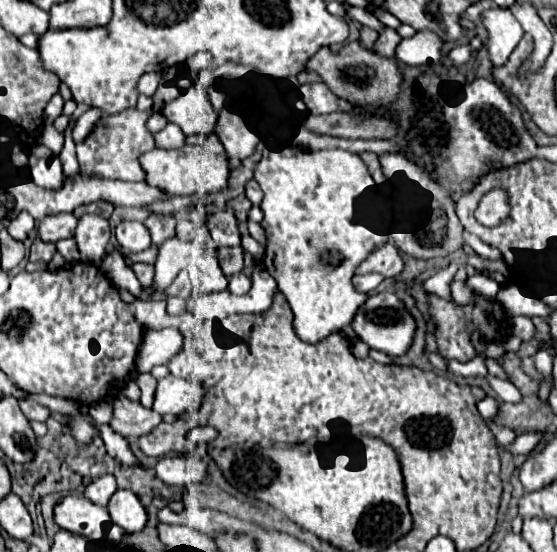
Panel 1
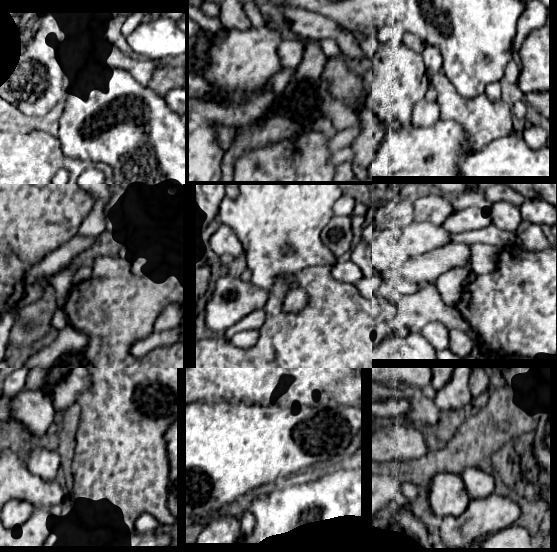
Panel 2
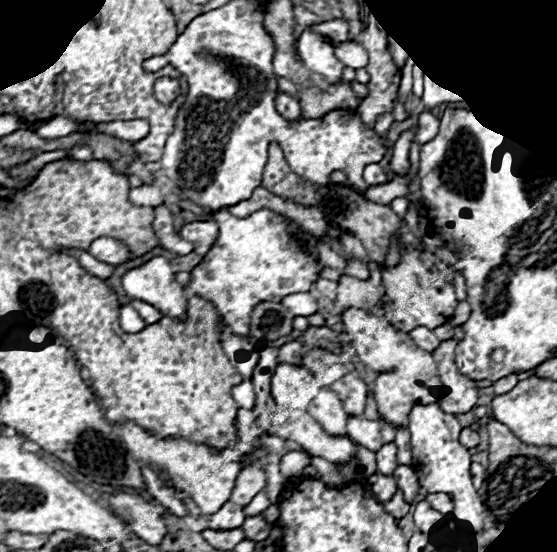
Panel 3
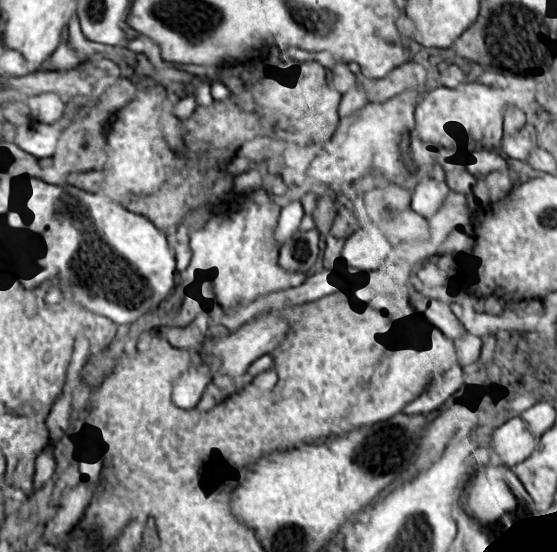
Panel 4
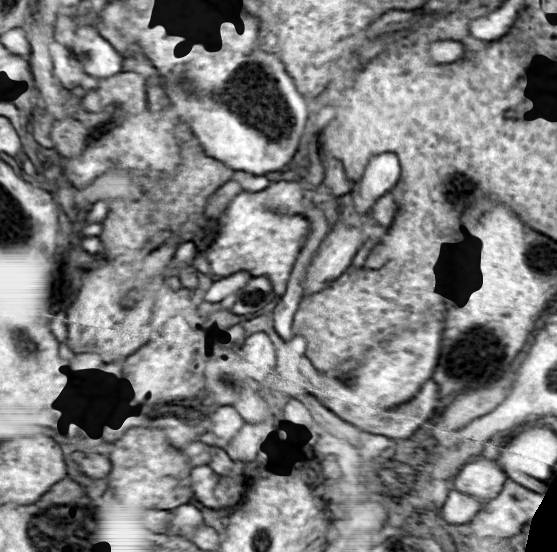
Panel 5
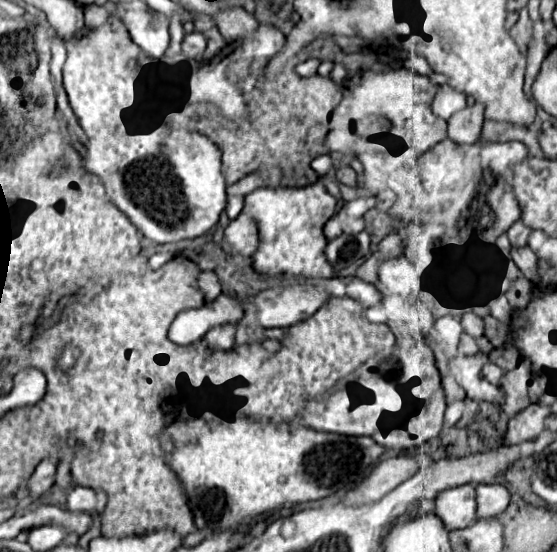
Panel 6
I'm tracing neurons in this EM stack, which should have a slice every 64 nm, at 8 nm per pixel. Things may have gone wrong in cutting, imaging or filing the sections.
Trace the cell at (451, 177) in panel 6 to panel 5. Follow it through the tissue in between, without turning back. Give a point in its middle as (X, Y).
(160, 370)

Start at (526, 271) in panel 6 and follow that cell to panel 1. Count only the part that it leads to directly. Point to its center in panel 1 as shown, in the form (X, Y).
(92, 233)

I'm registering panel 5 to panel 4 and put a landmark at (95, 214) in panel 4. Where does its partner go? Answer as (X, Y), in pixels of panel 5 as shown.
(195, 103)

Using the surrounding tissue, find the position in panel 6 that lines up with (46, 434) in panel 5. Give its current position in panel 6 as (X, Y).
(531, 91)

